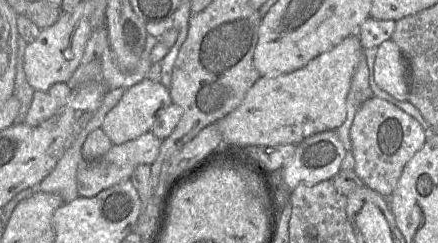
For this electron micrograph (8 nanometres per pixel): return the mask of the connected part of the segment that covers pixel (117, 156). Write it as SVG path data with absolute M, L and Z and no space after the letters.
M151 132L125 142L112 145L109 151L95 161L81 159L77 168L77 190L79 196L93 197L100 191L110 188L124 180L130 179L135 168L141 164L152 165L159 155L162 141Z

